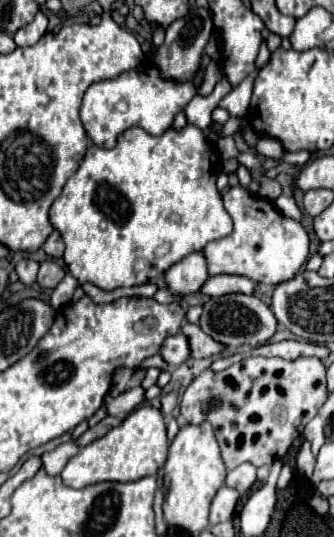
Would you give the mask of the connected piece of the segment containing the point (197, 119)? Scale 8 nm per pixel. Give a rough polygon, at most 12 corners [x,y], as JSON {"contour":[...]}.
{"contour":[[223,77],[209,96],[185,106],[187,124],[201,128],[211,142],[217,138],[211,112],[231,90]]}

